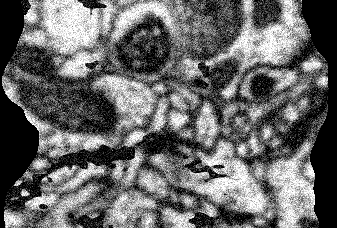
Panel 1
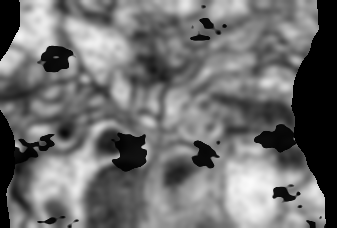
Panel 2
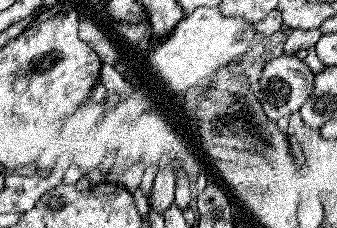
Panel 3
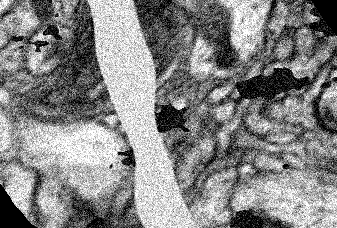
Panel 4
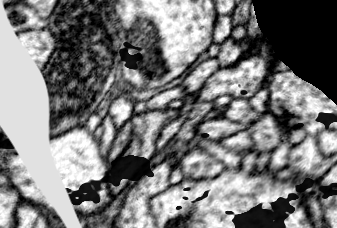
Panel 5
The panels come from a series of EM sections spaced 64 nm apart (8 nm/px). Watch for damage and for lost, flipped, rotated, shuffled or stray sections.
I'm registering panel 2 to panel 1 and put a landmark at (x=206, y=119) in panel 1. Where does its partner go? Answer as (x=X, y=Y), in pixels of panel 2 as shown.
(x=123, y=106)

